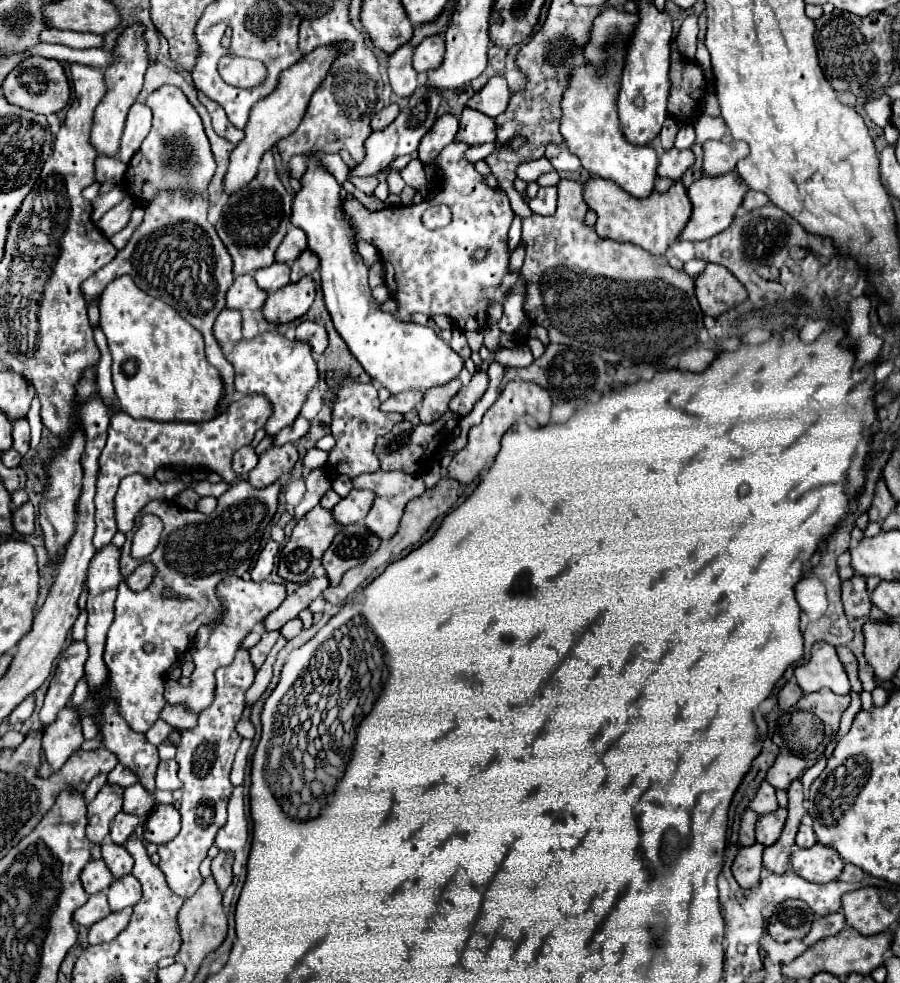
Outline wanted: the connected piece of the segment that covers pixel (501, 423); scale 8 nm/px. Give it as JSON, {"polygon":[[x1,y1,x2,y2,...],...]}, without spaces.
{"polygon":[[520,378,508,382,506,388,500,392,498,400,486,410,482,422,470,428,470,432,468,432,468,444,454,454,454,458,452,458,450,466,448,466,448,476,456,478,462,484,472,482,476,476,480,476,486,470,486,466,490,464,490,460,494,462,494,458,496,458,496,454,500,450,500,440,502,440,504,432,518,418,532,416,538,426,546,426,550,422,550,406,552,406,550,394,542,386,536,386,534,382,524,382]]}

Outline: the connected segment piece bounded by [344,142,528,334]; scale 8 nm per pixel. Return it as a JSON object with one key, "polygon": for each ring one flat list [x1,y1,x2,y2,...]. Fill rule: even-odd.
{"polygon":[[452,142,434,160,434,164,442,168,444,178,442,178,442,192,438,196,434,196,432,200,420,202,416,206,386,206,378,212,366,210,358,200,348,200,348,202,344,202,344,212,354,222,354,226,358,228,358,238,362,238,362,240,366,240,366,242,370,242,378,248,382,264,384,264,386,286,390,288,394,298,400,302,400,308,396,312,398,318,410,320,410,316,414,312,422,312,422,314,428,314,428,316,446,314,446,316,454,318,456,326,464,332,466,330,482,330,488,324,488,306,492,302,500,302,502,308,504,308,504,314,502,314,502,320,500,320,500,330,514,334,528,320,526,312,522,308,524,292,526,292,524,282,522,282,520,274,508,272,510,254,508,254,506,240,508,240,508,228,514,220,514,212,510,208,506,192,486,186,482,182,482,176,464,158,464,152,466,152,466,144],[432,204,450,206,452,208,452,224,448,224,446,228,440,228,440,230,424,228,422,214,424,214,426,206,432,206],[478,248,488,248,488,256,480,262,474,262,472,252,478,250],[464,264,466,264,466,286,454,286,460,280]]}

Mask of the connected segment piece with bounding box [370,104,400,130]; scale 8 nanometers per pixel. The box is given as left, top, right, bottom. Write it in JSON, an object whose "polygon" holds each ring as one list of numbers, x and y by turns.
{"polygon":[[390,104,390,106,382,108,380,112,376,112,374,118,372,118,372,122,370,122,372,130,382,130,382,128,386,128,388,124,392,124,392,120,398,116,398,112,400,112,400,108,398,108,396,104]]}

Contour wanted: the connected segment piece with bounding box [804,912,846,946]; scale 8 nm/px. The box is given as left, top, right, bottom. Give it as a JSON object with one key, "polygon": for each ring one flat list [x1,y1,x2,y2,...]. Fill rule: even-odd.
{"polygon":[[842,912,822,916,822,918,814,920,812,930,810,930,808,936,804,938,804,944,806,944,806,946,812,946,812,944,816,944,816,942,822,940,822,938,828,938,828,936,834,936,834,934,842,932,844,928,846,928,846,918,844,918]]}

